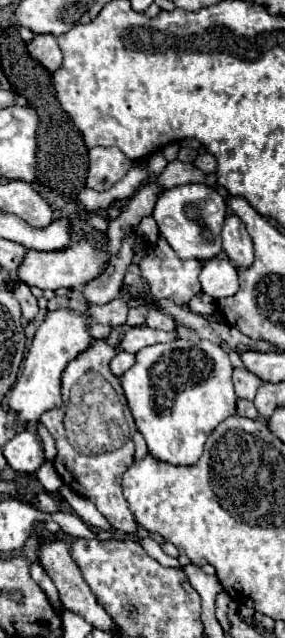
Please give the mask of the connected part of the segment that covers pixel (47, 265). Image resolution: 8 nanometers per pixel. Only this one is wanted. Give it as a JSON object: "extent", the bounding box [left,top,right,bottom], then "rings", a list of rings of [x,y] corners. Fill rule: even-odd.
{"extent":[17,235,109,291],"rings":[[[73,235],[69,247],[65,247],[65,249],[59,249],[59,251],[29,251],[25,261],[17,269],[17,277],[23,283],[35,285],[39,289],[53,289],[53,291],[59,289],[59,287],[79,289],[81,285],[85,285],[91,279],[95,279],[101,273],[105,273],[107,263],[109,263],[109,253],[105,249],[95,247],[85,237]]]}

